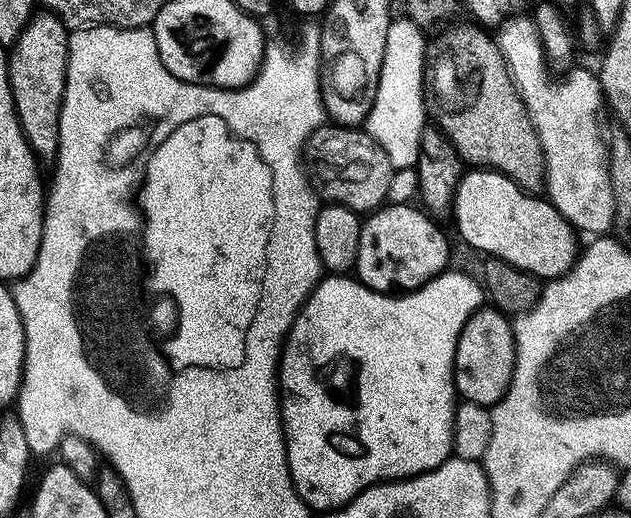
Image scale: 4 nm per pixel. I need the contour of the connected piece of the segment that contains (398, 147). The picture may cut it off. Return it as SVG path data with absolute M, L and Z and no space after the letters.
M399 16L392 21L389 28L389 36L387 37L387 47L383 53L383 67L379 77L379 87L375 93L375 103L371 105L371 110L367 114L367 121L365 123L365 130L385 150L395 170L415 168L419 164L419 145L421 144L421 132L425 125L425 119L423 119L425 42L423 46L423 38L425 38L424 31L420 30L417 24L413 24L410 18Z

